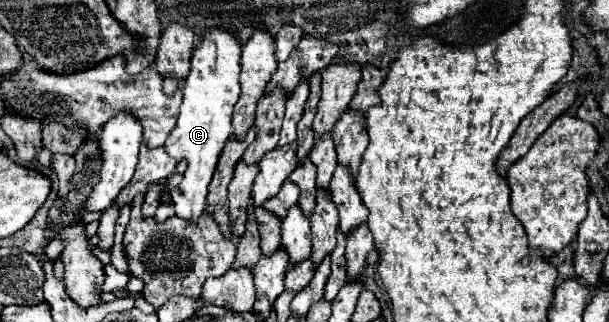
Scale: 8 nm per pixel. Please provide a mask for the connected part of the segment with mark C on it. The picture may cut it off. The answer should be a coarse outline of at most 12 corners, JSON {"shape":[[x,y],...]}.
{"shape":[[211,28],[195,48],[181,114],[165,140],[197,220],[239,100],[241,42]]}

